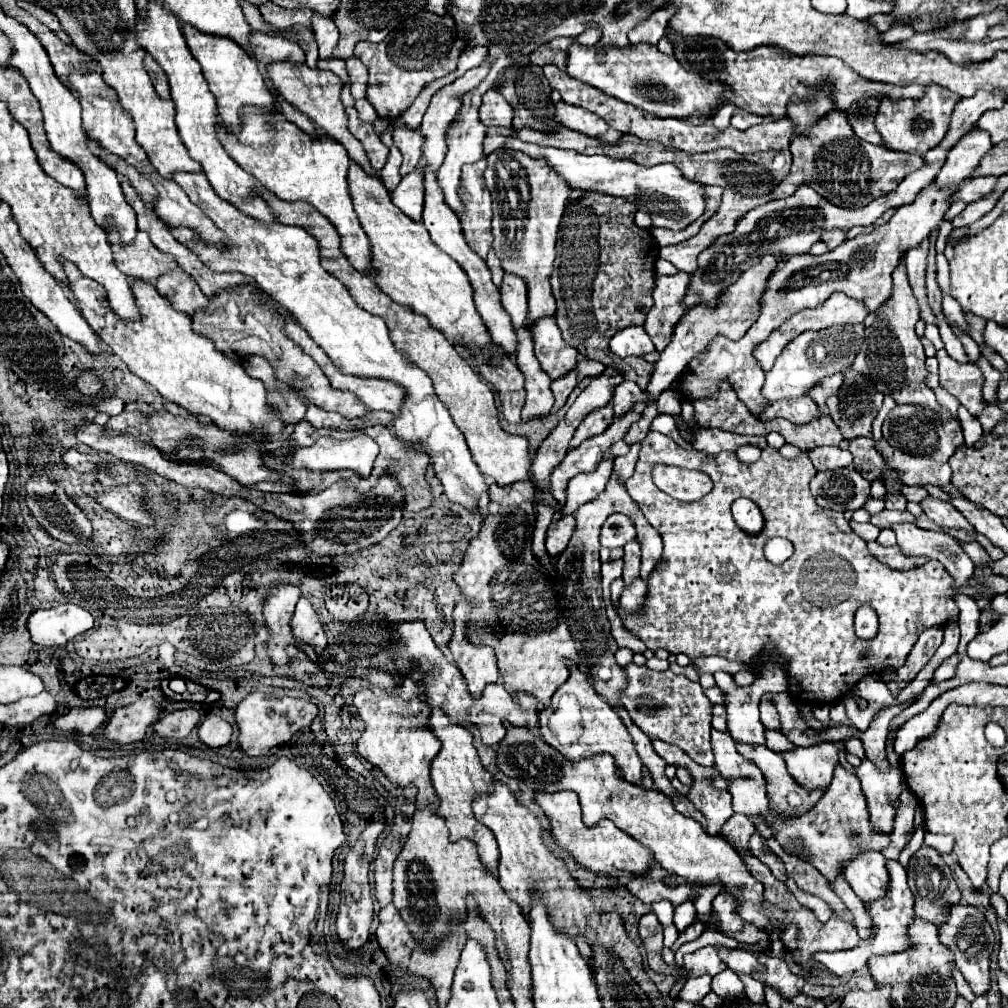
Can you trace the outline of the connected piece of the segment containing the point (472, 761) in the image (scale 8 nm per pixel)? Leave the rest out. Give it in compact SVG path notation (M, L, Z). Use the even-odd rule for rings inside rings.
M433 710L431 712L429 728L433 730L433 734L443 744L439 756L433 760L433 766L431 766L431 780L433 780L437 796L441 798L437 814L445 818L449 834L451 834L451 842L457 842L459 838L473 840L477 844L477 852L479 852L481 864L485 866L487 872L497 876L499 850L497 850L495 836L493 836L493 832L487 826L477 822L477 818L473 816L473 810L471 810L473 798L477 794L489 794L489 790L493 790L493 776L487 774L485 768L481 766L477 750L473 748L473 736L471 736L469 730L465 730L463 726L451 724L449 718L441 710Z

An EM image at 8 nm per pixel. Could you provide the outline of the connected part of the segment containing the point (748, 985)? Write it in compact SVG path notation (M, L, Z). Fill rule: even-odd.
M739 974L739 978L741 978L741 982L744 984L745 991L748 991L749 1000L751 1000L751 997L754 1002L761 1002L761 999L764 998L763 984L754 980L750 975L747 974Z

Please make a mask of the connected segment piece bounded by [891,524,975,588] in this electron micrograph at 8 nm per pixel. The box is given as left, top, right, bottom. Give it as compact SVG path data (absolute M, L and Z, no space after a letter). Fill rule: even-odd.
M915 524L891 526L891 530L895 532L897 546L905 556L929 556L939 560L955 578L957 588L973 576L973 560L967 558L965 550L961 550L961 544L955 542L949 534L921 530Z

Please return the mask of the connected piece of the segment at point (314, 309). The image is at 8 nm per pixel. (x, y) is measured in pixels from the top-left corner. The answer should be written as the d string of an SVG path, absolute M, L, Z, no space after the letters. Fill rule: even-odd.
M203 172L173 174L173 180L185 190L189 200L201 206L205 216L209 216L213 224L223 230L225 238L229 238L233 246L229 246L229 250L221 250L221 246L205 246L205 242L197 242L197 236L187 226L167 226L173 238L191 248L211 270L241 272L253 278L263 292L267 292L277 304L281 304L293 314L297 324L325 350L325 354L345 374L385 378L401 384L407 390L407 398L391 430L399 440L419 444L423 452L429 454L435 474L441 480L449 500L465 506L467 510L475 510L477 496L481 496L489 488L477 464L471 460L463 434L453 424L447 408L439 402L427 374L423 370L417 370L417 366L413 366L401 352L395 350L385 322L359 308L349 296L349 290L335 276L321 268L317 240L299 226L257 222L255 218L241 214L241 210L221 200L213 192Z

